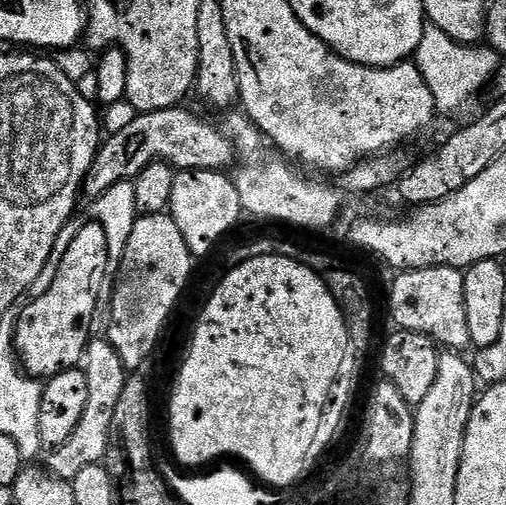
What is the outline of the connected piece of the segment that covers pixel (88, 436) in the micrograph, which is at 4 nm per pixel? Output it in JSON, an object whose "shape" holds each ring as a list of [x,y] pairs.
{"shape":[[[92,338],[87,342],[87,351],[81,361],[85,374],[85,382],[89,382],[89,402],[85,406],[85,414],[81,414],[81,422],[77,422],[77,430],[69,434],[69,442],[54,449],[47,460],[46,471],[57,479],[72,481],[88,466],[103,464],[107,453],[113,447],[113,429],[117,414],[117,401],[121,399],[121,390],[125,390],[125,382],[129,369],[121,362],[117,350],[106,338]]]}

